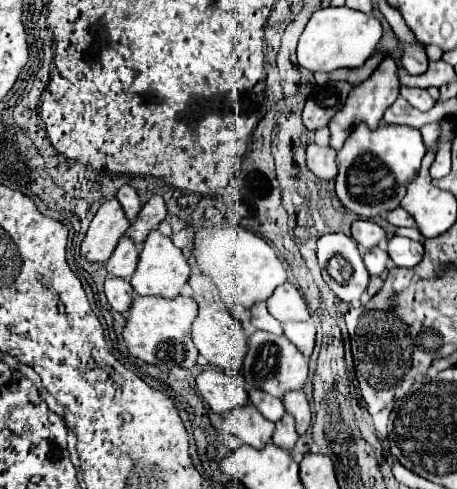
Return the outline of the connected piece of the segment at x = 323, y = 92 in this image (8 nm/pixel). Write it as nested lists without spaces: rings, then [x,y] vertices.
[[[328,81],[322,87],[314,87],[302,113],[304,127],[310,131],[326,127],[328,121],[344,107],[350,89],[352,85],[346,81]]]

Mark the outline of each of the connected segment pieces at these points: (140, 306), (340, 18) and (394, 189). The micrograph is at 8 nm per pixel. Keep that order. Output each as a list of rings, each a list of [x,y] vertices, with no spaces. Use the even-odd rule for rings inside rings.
[[[178,295],[174,299],[164,297],[136,297],[130,307],[130,317],[124,327],[124,339],[134,357],[170,371],[172,367],[192,369],[196,365],[198,349],[190,339],[190,325],[198,315],[198,305],[192,297]]]
[[[326,7],[318,9],[304,33],[300,35],[296,57],[298,65],[310,71],[334,71],[340,67],[360,67],[374,51],[382,37],[382,25],[376,17],[366,15],[348,7]]]
[[[380,123],[376,131],[370,131],[364,125],[356,125],[344,147],[338,151],[336,195],[340,203],[364,219],[372,219],[400,207],[406,187],[416,177],[424,155],[426,147],[418,129]]]

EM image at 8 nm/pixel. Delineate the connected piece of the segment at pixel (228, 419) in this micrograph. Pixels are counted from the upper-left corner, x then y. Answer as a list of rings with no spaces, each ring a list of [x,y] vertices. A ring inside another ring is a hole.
[[[248,405],[248,407],[240,407],[240,409],[224,415],[224,429],[228,433],[238,435],[242,439],[242,443],[246,443],[254,449],[262,449],[264,445],[270,443],[276,427],[272,421],[264,419],[260,415],[260,411],[256,411],[256,407]]]

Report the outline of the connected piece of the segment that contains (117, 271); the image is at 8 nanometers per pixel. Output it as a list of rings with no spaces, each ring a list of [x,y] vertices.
[[[124,237],[120,239],[116,251],[112,253],[112,257],[106,263],[106,269],[110,275],[120,277],[120,279],[130,279],[136,271],[138,265],[138,249],[132,243],[132,239]]]

